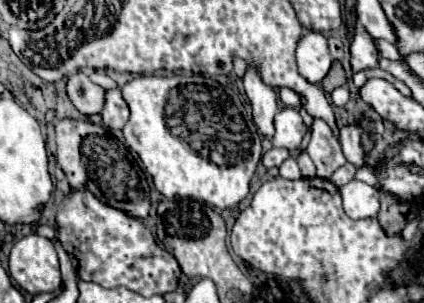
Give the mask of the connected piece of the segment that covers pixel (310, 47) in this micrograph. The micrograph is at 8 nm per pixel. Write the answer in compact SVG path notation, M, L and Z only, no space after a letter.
M316 31L304 35L296 49L296 63L304 79L308 79L310 83L320 83L332 65L332 57L328 53L328 39Z

